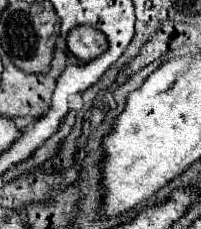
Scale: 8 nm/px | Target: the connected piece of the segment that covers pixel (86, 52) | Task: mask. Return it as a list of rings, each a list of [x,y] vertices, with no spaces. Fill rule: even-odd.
[[[76,26],[68,34],[68,50],[80,60],[90,62],[108,50],[108,38],[90,26]]]

